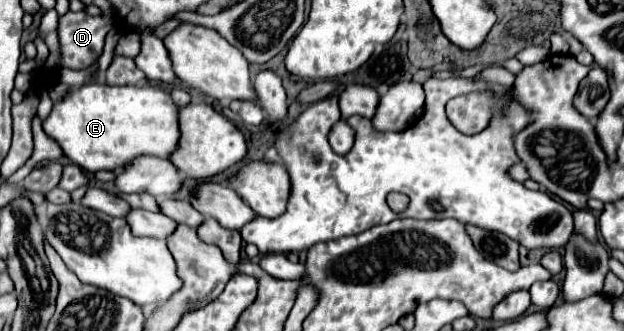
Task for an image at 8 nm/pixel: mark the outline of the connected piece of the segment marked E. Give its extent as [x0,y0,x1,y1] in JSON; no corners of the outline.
[43,84,179,172]

